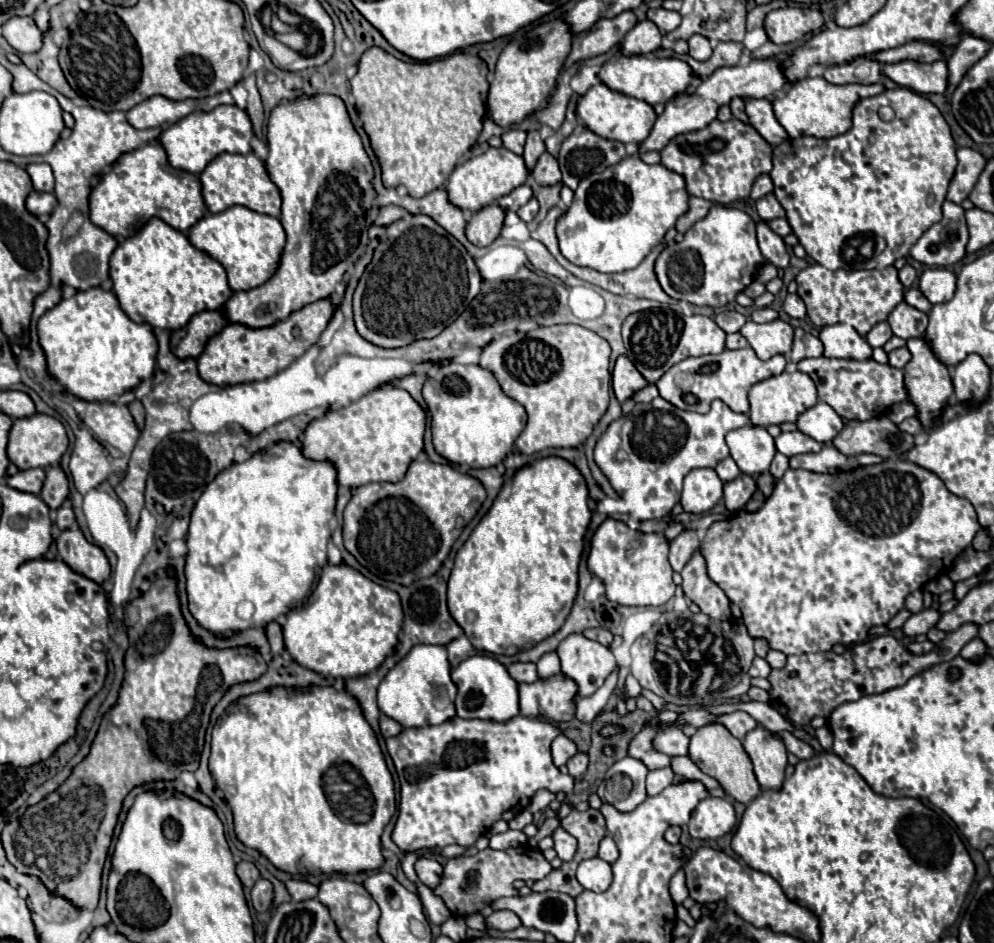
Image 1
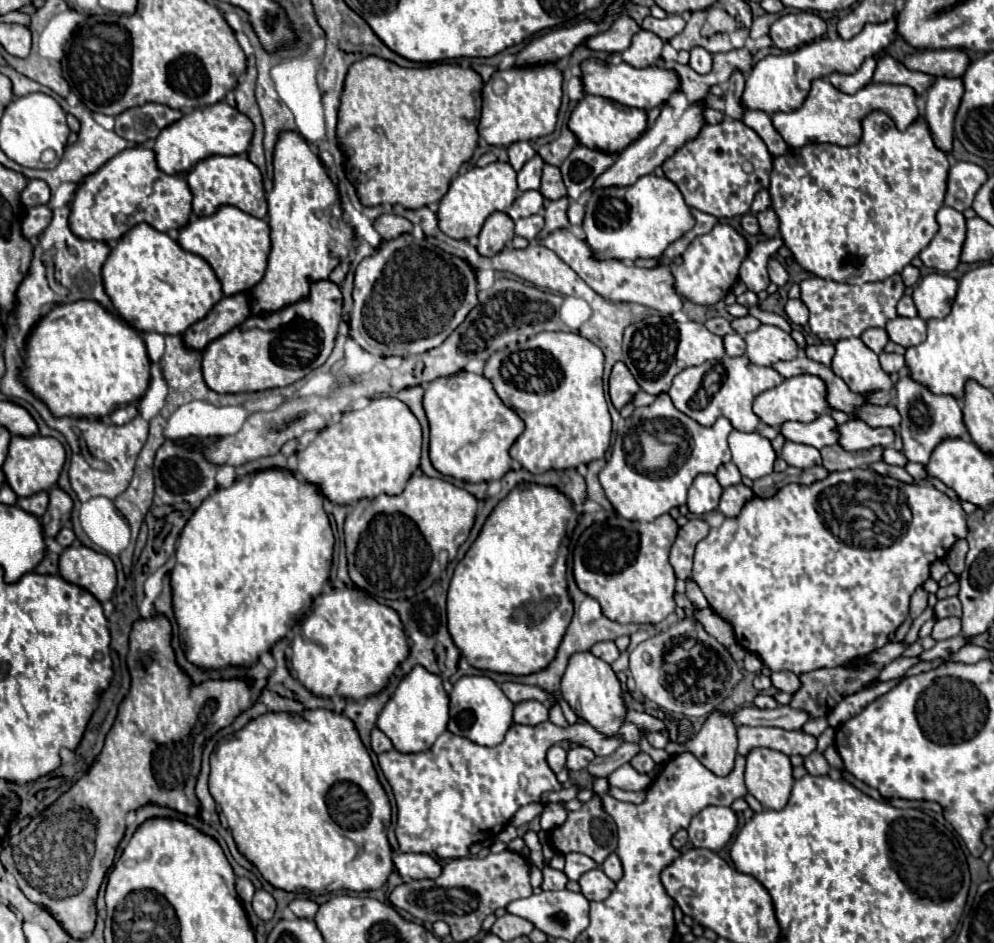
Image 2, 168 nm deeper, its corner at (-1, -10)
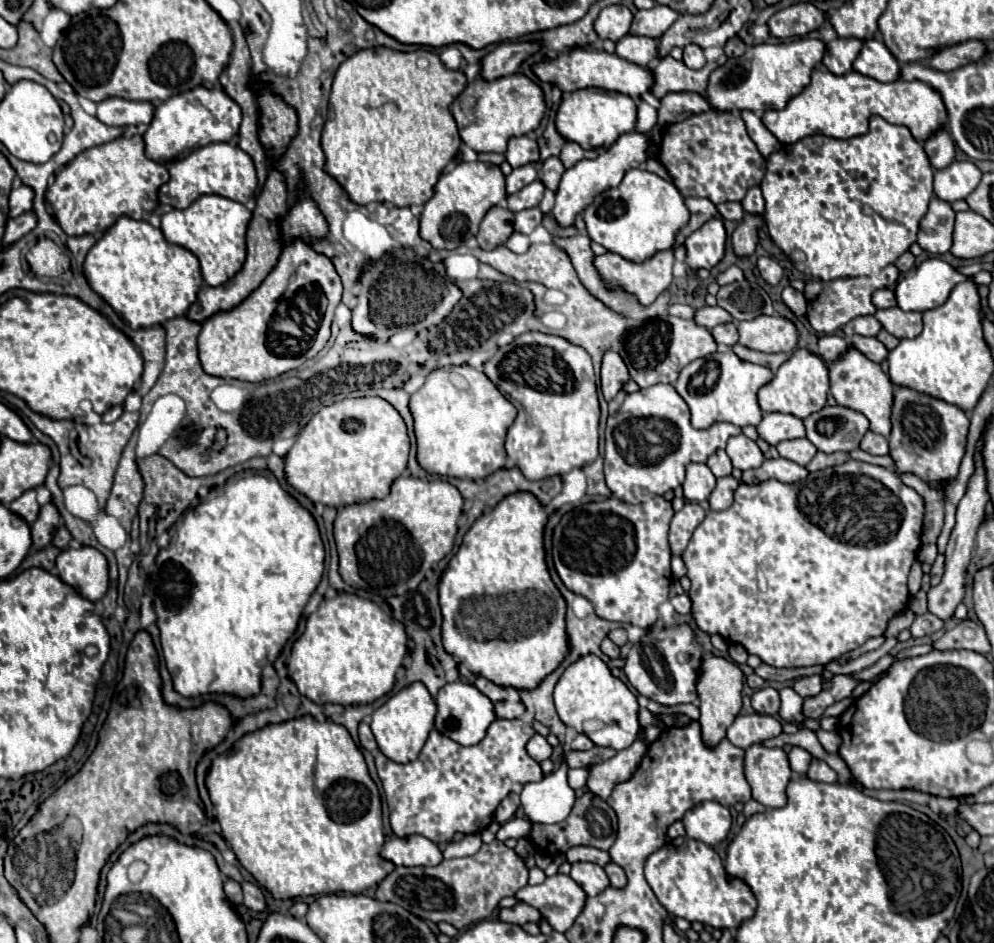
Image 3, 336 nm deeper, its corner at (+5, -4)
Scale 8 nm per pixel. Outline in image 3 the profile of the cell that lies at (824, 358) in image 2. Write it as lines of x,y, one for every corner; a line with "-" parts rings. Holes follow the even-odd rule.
821,336
817,344
817,352
825,360
837,360
837,356
847,352
847,340
839,336

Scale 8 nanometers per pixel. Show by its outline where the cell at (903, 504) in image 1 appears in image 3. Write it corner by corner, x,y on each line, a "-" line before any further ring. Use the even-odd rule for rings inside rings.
847,460
839,466
831,466
831,468
825,468
825,470
817,470
817,472
811,472
805,480
799,480
795,484
783,484
779,480
767,480
767,482
761,482
761,484
739,484
739,488
735,490
735,502
727,508
727,510
721,510
721,512
707,512
705,520
695,528
685,552
683,552
683,562
687,566
687,578
691,580
691,590
689,590
689,598
691,598
691,614
697,622
697,626
707,632
709,636
711,634
719,634
723,640
731,642
731,644
741,644
749,654
755,654
759,656
765,664
769,666
775,666
775,668
801,668
801,666
815,666
815,664
827,664
831,660
837,660
841,654
849,652
849,650
855,650
859,646
863,646
869,638
875,638
875,636
883,636
885,628
887,628
887,622
897,614
897,612
903,612
909,604
909,590
907,590
907,574
909,574
909,568
915,560
915,552
919,550
921,546
921,526
923,526
923,498
909,486
905,486
897,474
893,474
891,470
887,468
881,468
881,466
873,466
873,464
865,464
865,462
857,462
857,460

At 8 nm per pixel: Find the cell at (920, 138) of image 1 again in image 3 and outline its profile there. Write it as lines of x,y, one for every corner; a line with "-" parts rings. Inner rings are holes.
873,116
871,124
869,124
869,132
863,136
837,140
837,138
817,134
817,136
807,136
793,146
785,146
779,152
773,152
767,158
767,170
765,170
765,178
761,182
761,192
765,198
765,226
769,230
771,240
783,250
783,254
793,262
793,266
799,272
827,282
827,280
837,280
837,278
855,278
855,276
875,274
875,272
883,270
885,266
893,264
905,250
909,250
909,246
915,242
915,236
919,230
919,220
925,216
929,200
933,196
933,168
929,164
929,158
927,158
921,142
917,142
905,126
889,124
881,116

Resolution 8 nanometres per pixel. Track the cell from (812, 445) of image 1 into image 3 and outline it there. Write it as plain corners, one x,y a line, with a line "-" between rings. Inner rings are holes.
807,438
779,442
777,450
779,450
781,458
787,458
787,460
799,464
799,466
805,466
817,454
817,448

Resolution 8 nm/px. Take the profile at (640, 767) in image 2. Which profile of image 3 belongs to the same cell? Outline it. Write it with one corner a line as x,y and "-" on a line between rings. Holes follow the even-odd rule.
589,654
571,664
561,680
555,686
555,706
557,714
565,726
573,726
579,734
585,734
599,746
607,746
613,750
623,750
633,744
639,732
639,704
637,696
611,674
607,664
-
585,722
597,722
595,732
585,732

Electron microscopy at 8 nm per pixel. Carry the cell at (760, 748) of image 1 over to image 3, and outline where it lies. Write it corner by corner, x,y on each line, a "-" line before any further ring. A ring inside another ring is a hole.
753,744
745,752
745,776
753,798
767,808
781,808
787,802
785,788
791,780
791,768
783,748
765,748

